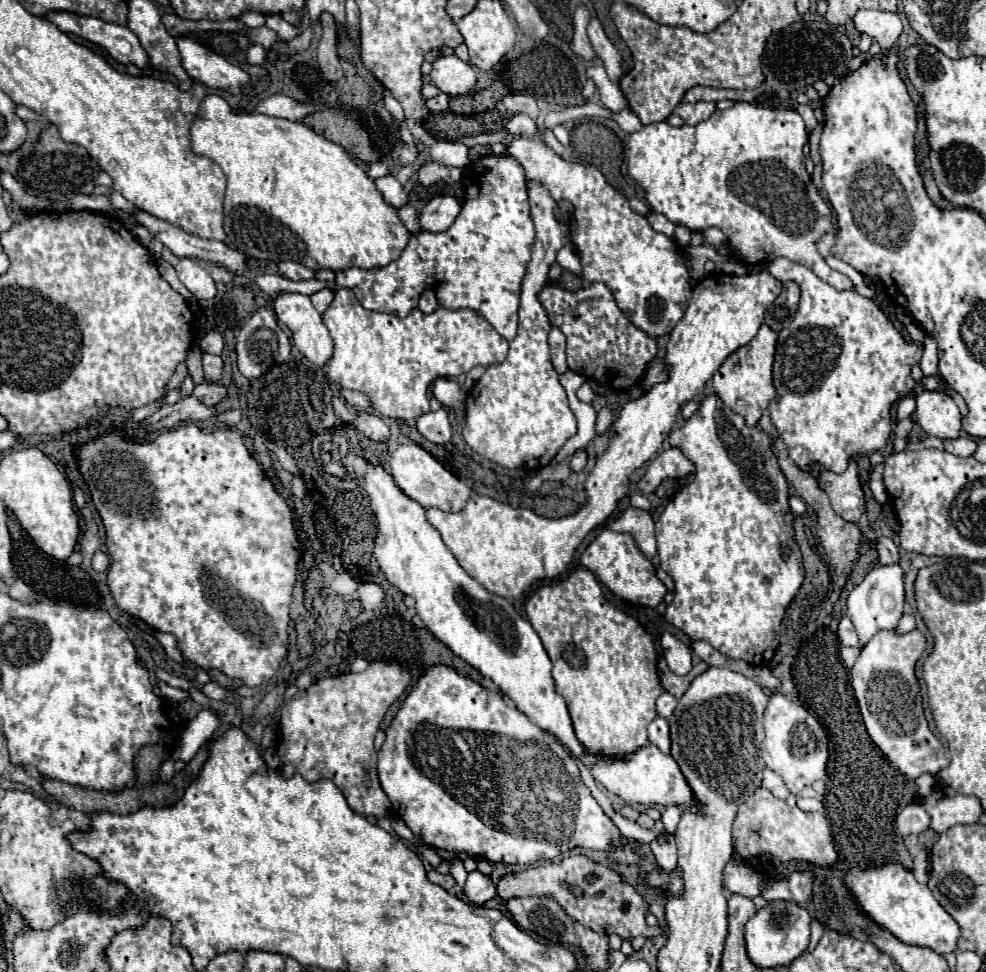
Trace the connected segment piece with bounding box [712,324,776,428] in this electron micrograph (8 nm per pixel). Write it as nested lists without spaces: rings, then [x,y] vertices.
[[[766,324],[760,326],[758,334],[742,348],[738,348],[726,362],[716,370],[712,378],[712,386],[718,398],[736,414],[740,414],[746,424],[752,428],[758,424],[762,412],[768,408],[770,400],[776,398],[776,390],[772,386],[772,362],[774,362],[774,346],[776,346],[776,332]]]

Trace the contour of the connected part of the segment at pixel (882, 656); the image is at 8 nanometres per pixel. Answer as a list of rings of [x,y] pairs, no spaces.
[[[894,630],[878,632],[862,648],[860,658],[852,668],[850,680],[866,732],[870,734],[874,744],[884,752],[884,756],[888,756],[890,764],[912,780],[916,780],[922,774],[934,776],[950,764],[944,744],[938,742],[938,738],[928,728],[922,710],[920,688],[914,674],[914,664],[922,656],[924,646],[926,638],[918,630],[912,630],[902,636],[898,636]]]

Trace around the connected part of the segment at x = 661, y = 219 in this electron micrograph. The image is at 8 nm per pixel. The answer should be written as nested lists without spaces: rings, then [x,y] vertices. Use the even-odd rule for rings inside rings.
[[[650,212],[648,216],[648,222],[650,222],[650,226],[656,230],[656,232],[662,232],[662,234],[666,234],[670,240],[674,240],[676,236],[674,236],[674,224],[664,216],[664,214],[656,214],[656,212]]]

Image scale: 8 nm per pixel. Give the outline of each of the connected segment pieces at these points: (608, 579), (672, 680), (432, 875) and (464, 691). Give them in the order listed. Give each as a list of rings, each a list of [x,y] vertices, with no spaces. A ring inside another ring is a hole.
[[[604,527],[590,542],[590,546],[582,552],[580,560],[590,572],[598,576],[598,580],[606,588],[610,588],[616,596],[624,600],[630,600],[640,606],[652,606],[652,608],[656,608],[664,600],[666,586],[658,580],[652,562],[638,550],[634,538],[628,534],[614,532],[609,527]]]
[[[660,662],[660,664],[658,664],[658,670],[660,670],[660,680],[662,680],[664,690],[666,690],[666,692],[670,692],[672,696],[680,698],[680,696],[688,690],[690,682],[692,682],[698,674],[702,674],[702,672],[706,672],[706,670],[708,670],[708,664],[706,664],[706,662],[696,664],[696,666],[694,666],[686,676],[676,676],[674,672],[670,672],[670,670],[668,670],[668,666],[666,666],[664,662]]]
[[[430,870],[430,872],[428,872],[428,878],[430,878],[434,884],[442,886],[444,890],[452,890],[452,888],[456,886],[456,882],[454,882],[454,878],[452,878],[450,874],[440,874],[440,872],[436,872],[436,870]]]
[[[432,666],[428,668],[428,672],[424,674],[424,680],[418,680],[416,688],[408,694],[408,698],[404,700],[402,708],[398,710],[398,714],[394,716],[392,724],[386,730],[386,740],[382,744],[382,748],[378,750],[378,776],[380,776],[380,784],[384,788],[384,792],[388,794],[392,808],[398,816],[404,818],[404,822],[408,824],[408,828],[422,836],[422,840],[432,846],[432,848],[442,848],[442,850],[450,850],[450,852],[466,852],[470,856],[484,856],[490,862],[502,862],[502,864],[536,864],[542,860],[552,860],[562,852],[568,852],[576,846],[582,848],[592,848],[592,850],[602,850],[608,854],[608,858],[616,864],[628,864],[628,866],[638,866],[638,870],[644,874],[642,884],[646,884],[652,890],[658,890],[662,894],[662,900],[666,902],[670,896],[674,894],[682,894],[684,892],[684,882],[682,882],[682,872],[680,868],[674,868],[670,872],[666,872],[662,866],[650,862],[648,858],[644,858],[636,846],[634,840],[624,838],[618,830],[618,826],[604,814],[604,810],[598,806],[598,802],[594,800],[594,796],[590,794],[590,790],[584,786],[584,782],[580,780],[580,772],[578,766],[572,758],[572,754],[550,734],[544,732],[542,728],[538,728],[534,722],[530,722],[526,718],[526,714],[522,714],[516,706],[510,706],[498,692],[490,692],[486,688],[482,688],[480,684],[476,684],[474,680],[458,674],[454,668],[448,666]],[[432,726],[440,726],[440,728],[448,728],[448,730],[458,730],[458,734],[432,734]]]

